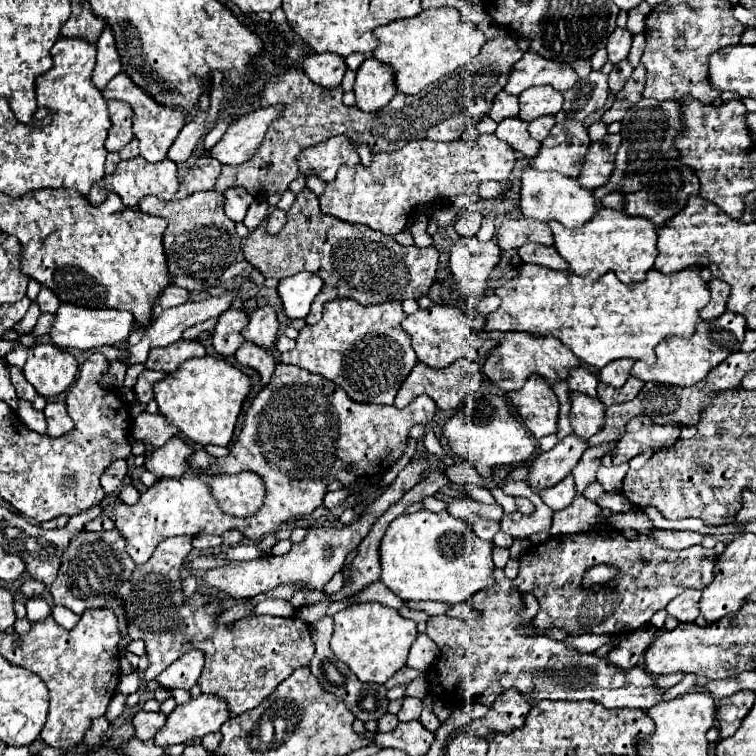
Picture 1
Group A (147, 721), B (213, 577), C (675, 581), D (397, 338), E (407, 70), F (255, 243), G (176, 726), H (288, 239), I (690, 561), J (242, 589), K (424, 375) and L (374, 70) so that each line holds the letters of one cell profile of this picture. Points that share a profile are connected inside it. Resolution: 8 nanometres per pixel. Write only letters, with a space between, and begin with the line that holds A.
A
B J
C I
D
E
F H
G
K
L

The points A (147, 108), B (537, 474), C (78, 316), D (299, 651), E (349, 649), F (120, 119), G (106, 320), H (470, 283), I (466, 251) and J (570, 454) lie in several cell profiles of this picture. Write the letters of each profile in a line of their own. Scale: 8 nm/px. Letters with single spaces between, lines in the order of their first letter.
A
B J
C G
D
E
F
H I

